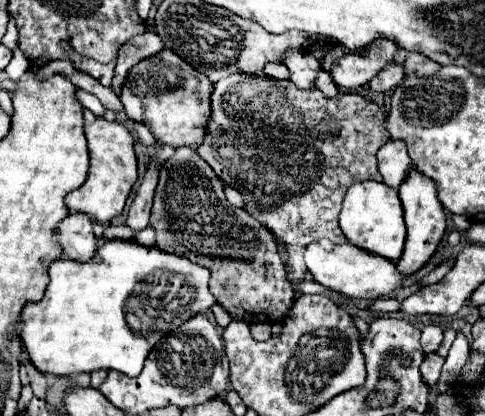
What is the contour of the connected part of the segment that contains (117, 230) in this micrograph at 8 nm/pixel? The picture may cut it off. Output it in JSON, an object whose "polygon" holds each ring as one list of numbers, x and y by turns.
{"polygon":[[107,226,103,232,103,240,133,240,135,234,131,234,131,230,127,230,127,226]]}

